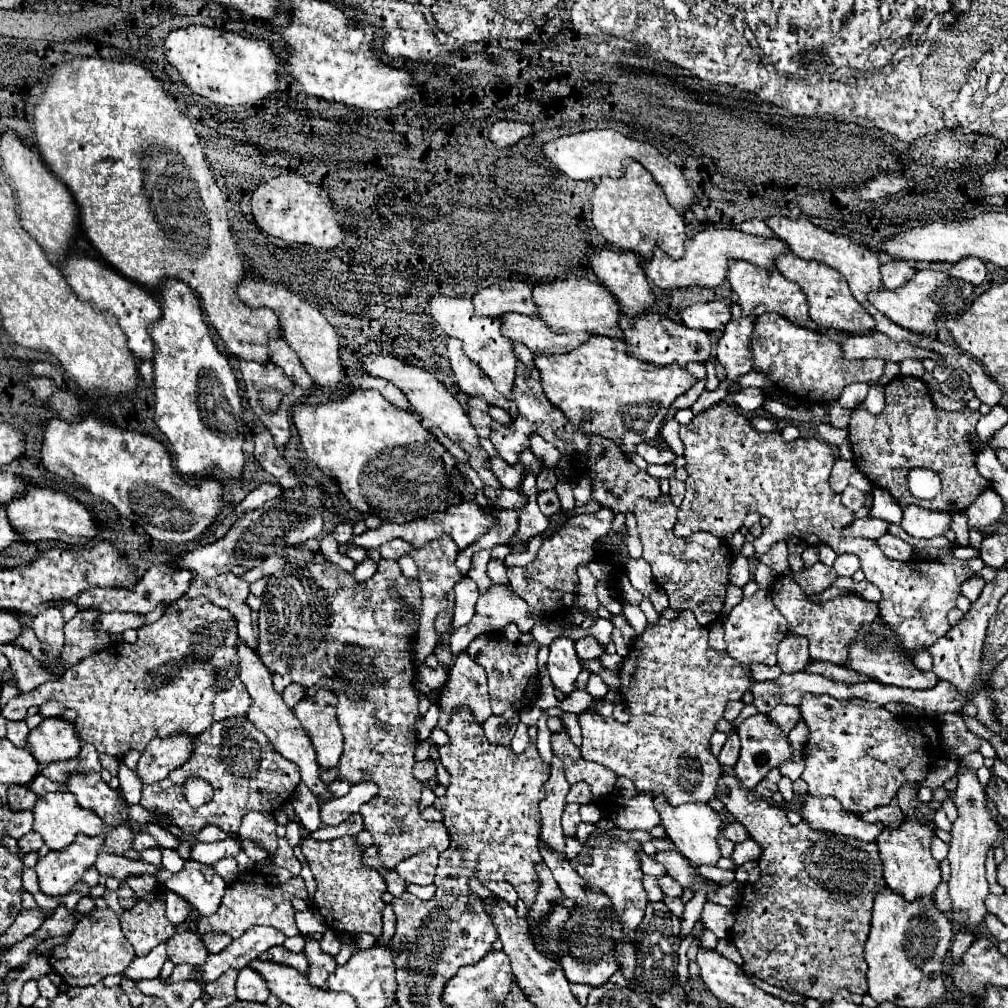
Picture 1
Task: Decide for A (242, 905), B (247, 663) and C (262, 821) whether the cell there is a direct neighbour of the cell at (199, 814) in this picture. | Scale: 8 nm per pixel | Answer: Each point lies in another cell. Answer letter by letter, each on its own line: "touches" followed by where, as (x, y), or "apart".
A: apart
B: touches (273, 746)
C: touches (248, 812)

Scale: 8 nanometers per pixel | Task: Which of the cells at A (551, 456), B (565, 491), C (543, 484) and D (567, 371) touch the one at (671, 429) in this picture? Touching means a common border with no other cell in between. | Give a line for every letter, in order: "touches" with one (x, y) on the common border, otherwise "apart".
A: apart
B: apart
C: apart
D: touches (658, 430)

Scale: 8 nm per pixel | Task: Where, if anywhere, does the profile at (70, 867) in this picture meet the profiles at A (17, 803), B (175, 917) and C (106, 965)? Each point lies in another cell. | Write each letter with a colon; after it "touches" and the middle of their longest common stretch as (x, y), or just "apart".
A: apart
B: apart
C: apart

